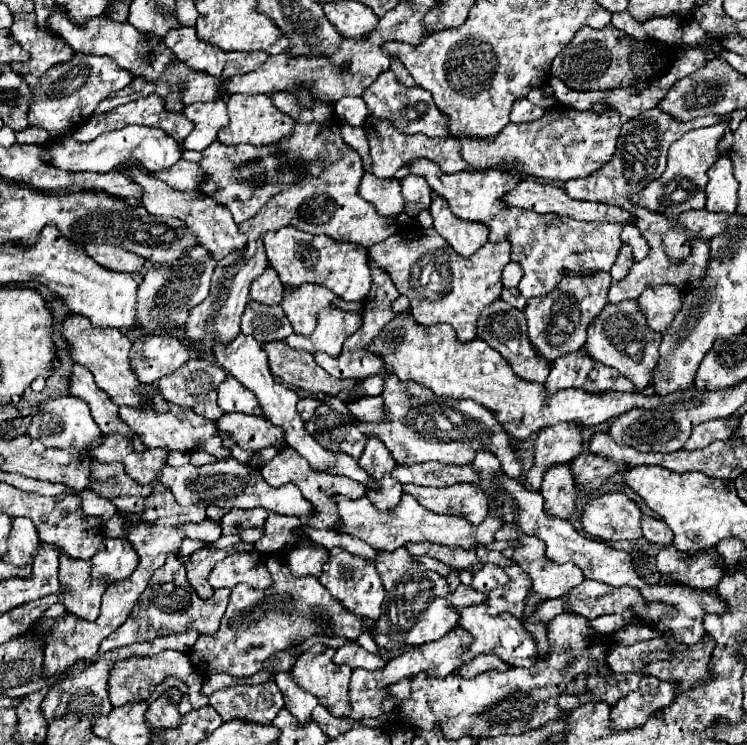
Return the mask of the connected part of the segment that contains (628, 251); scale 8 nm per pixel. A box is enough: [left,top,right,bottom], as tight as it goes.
[610,244,634,280]

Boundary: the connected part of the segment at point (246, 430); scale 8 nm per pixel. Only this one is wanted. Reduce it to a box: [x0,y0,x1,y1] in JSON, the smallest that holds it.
[216,414,284,452]

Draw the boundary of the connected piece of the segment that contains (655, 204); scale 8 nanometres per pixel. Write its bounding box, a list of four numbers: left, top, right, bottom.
[628,116,730,216]

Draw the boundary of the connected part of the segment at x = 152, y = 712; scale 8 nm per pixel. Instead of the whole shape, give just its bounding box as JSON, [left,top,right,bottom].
[146,694,180,728]

